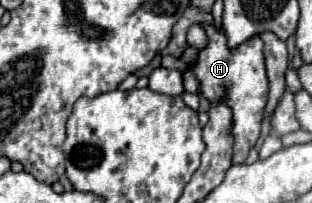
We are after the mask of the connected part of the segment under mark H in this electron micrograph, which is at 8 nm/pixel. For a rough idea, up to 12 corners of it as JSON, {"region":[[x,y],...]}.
{"region":[[201,23],[193,73],[233,111],[233,163],[257,143],[269,83],[259,35],[237,47]]}

